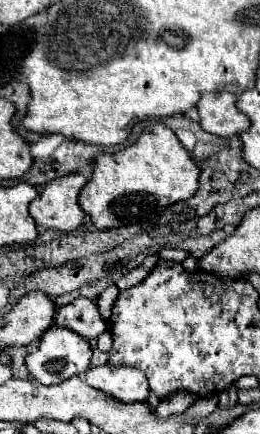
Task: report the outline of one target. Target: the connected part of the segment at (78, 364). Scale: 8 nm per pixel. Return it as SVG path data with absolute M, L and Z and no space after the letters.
M51 327L39 341L39 349L35 353L29 353L27 357L27 369L31 377L35 377L39 383L55 385L63 379L69 379L73 375L83 375L91 367L93 347L87 339L79 339L73 331L67 331L63 327Z

